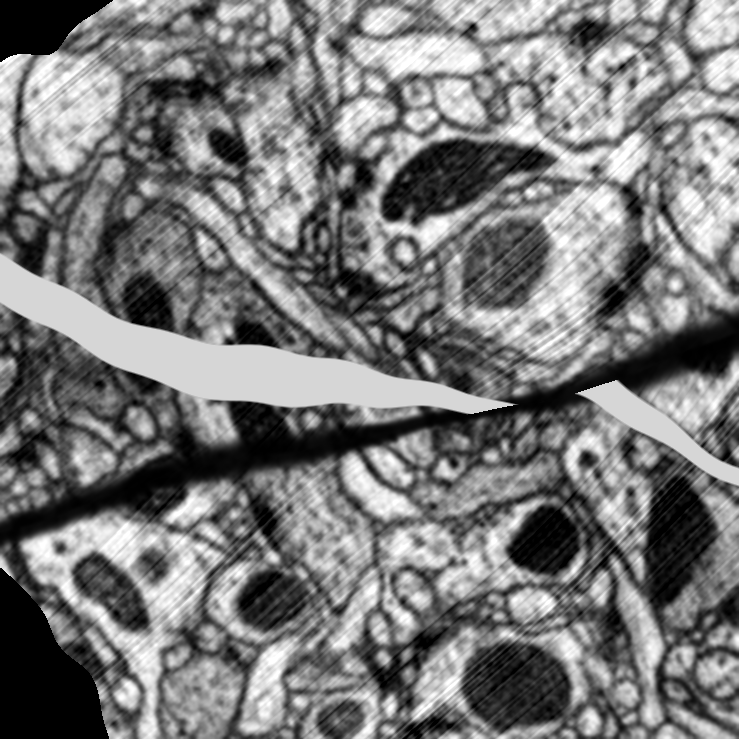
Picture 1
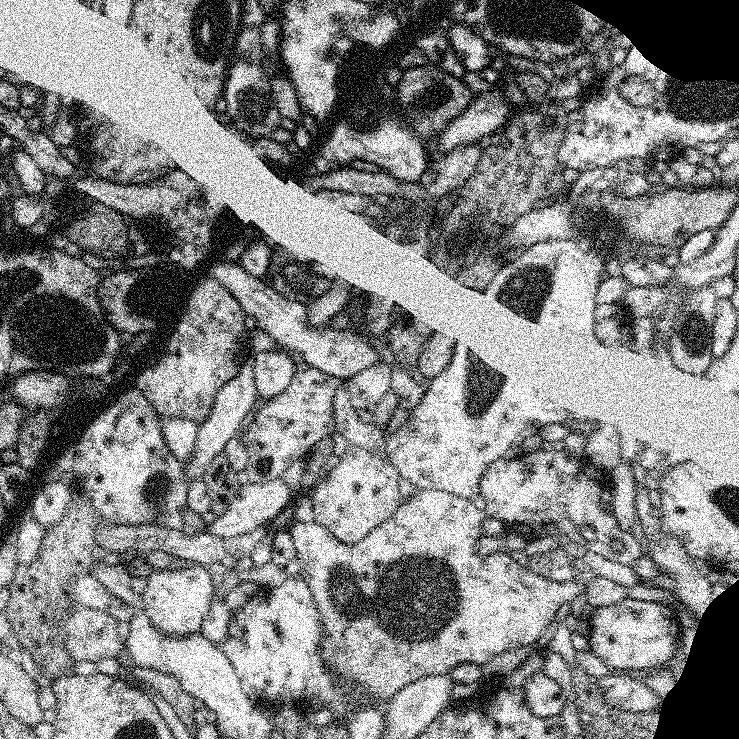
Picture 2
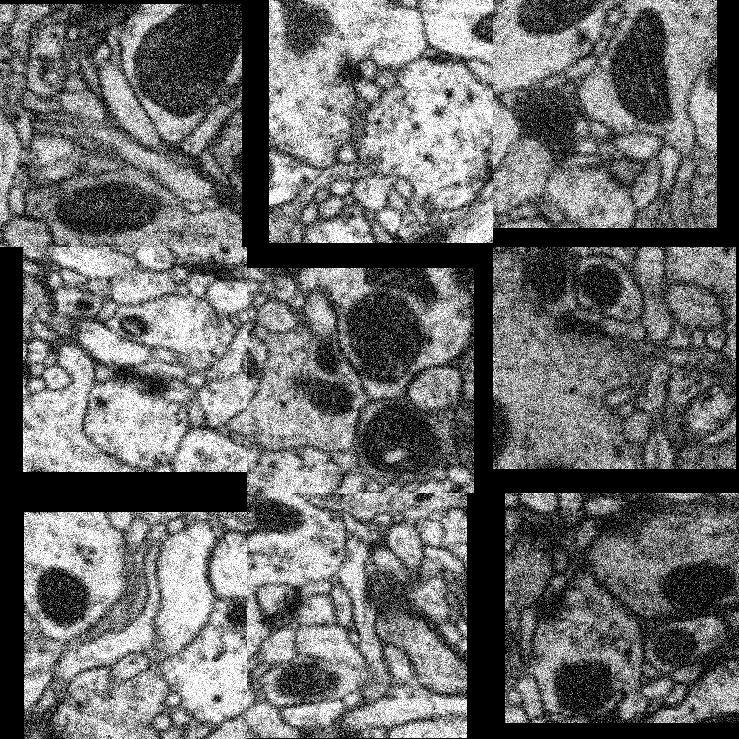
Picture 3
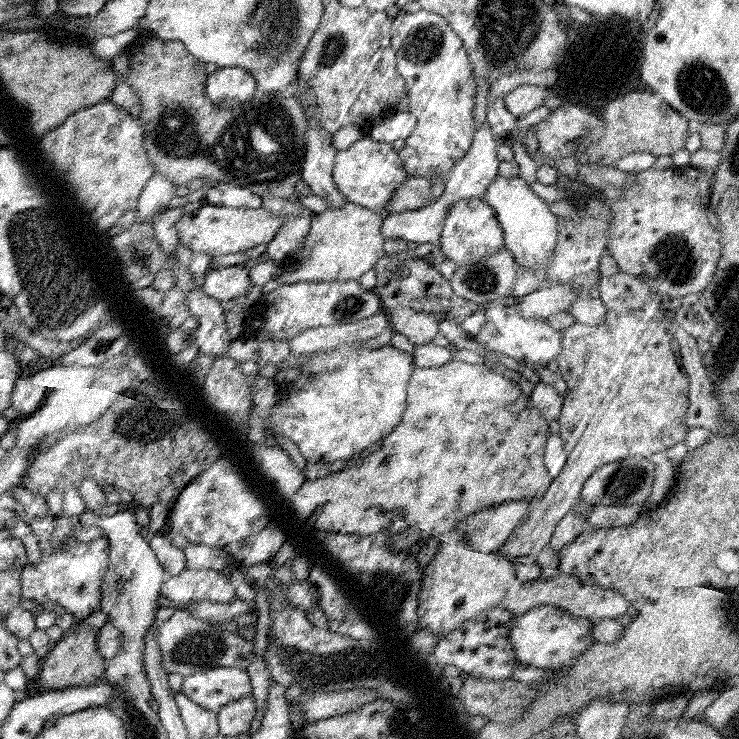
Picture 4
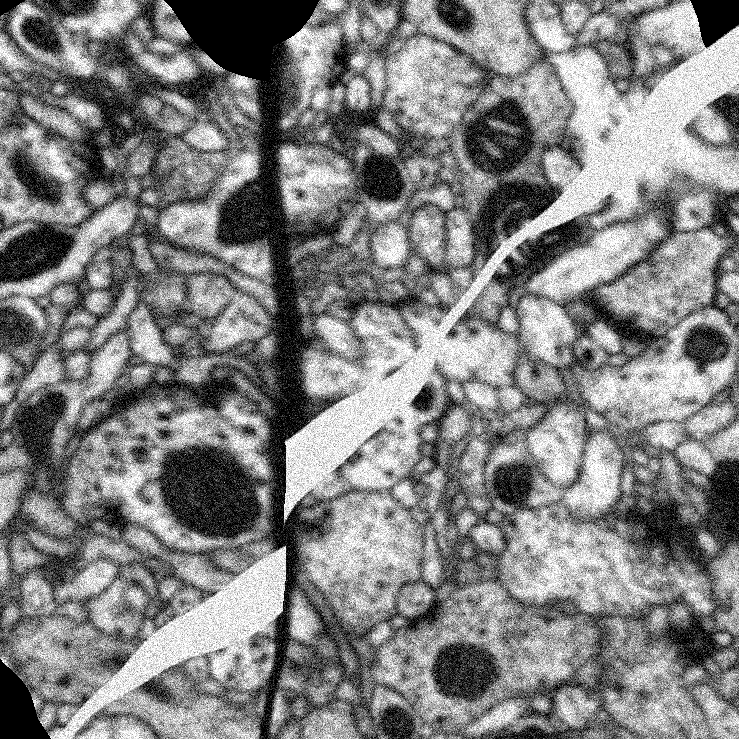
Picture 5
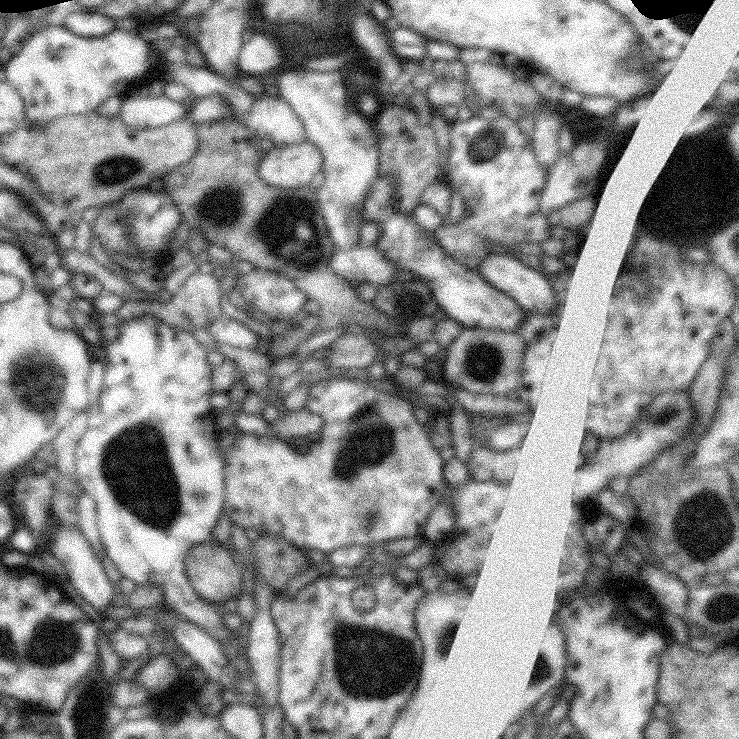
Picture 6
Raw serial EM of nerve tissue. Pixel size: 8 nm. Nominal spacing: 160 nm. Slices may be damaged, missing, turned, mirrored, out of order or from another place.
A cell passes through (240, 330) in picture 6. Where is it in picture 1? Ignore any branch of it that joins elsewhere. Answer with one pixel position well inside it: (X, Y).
(387, 463)

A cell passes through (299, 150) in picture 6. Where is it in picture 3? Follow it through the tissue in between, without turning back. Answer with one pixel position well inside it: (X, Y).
(433, 390)

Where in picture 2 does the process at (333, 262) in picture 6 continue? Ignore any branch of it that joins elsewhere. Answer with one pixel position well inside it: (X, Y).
(125, 467)

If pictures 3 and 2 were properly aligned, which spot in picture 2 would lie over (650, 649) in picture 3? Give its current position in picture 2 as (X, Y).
(252, 116)

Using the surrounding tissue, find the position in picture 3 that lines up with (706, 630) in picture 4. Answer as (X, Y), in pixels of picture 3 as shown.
(553, 429)

